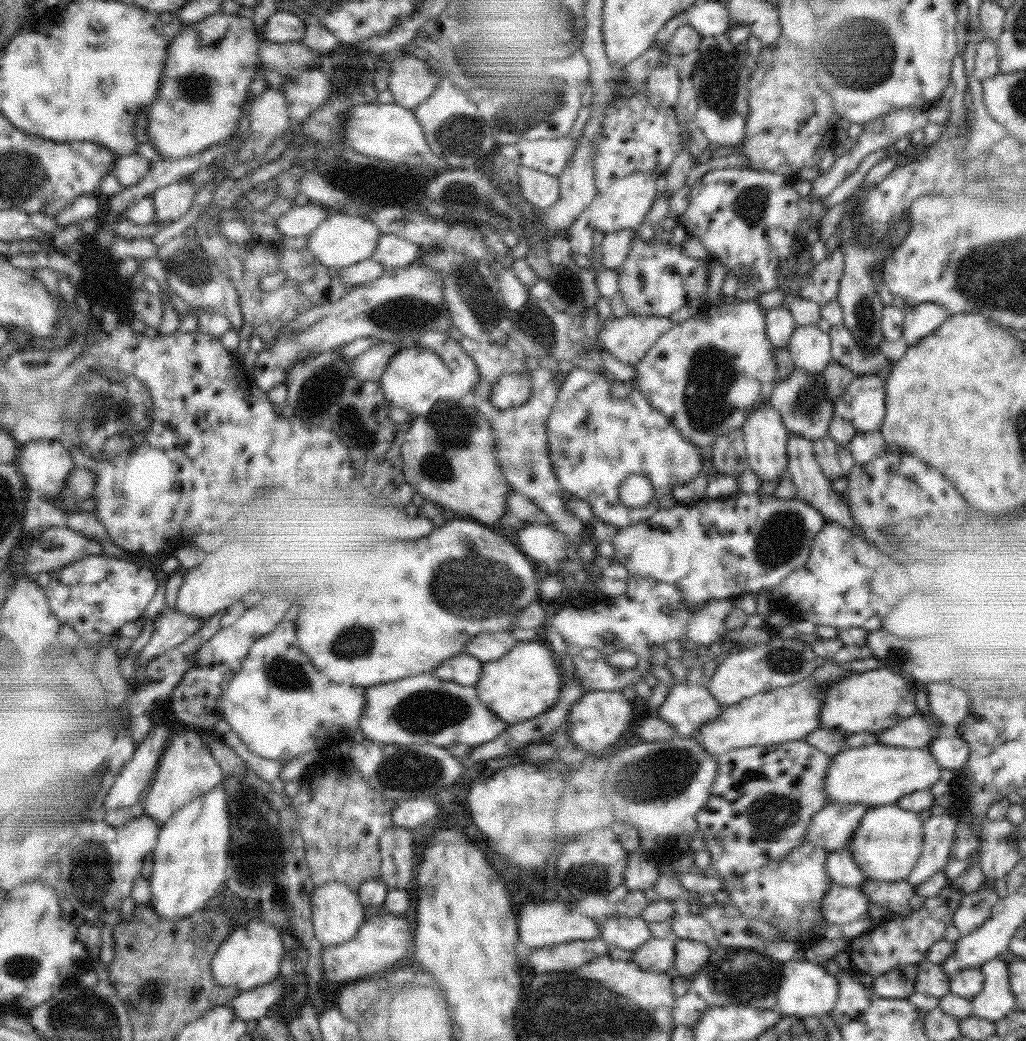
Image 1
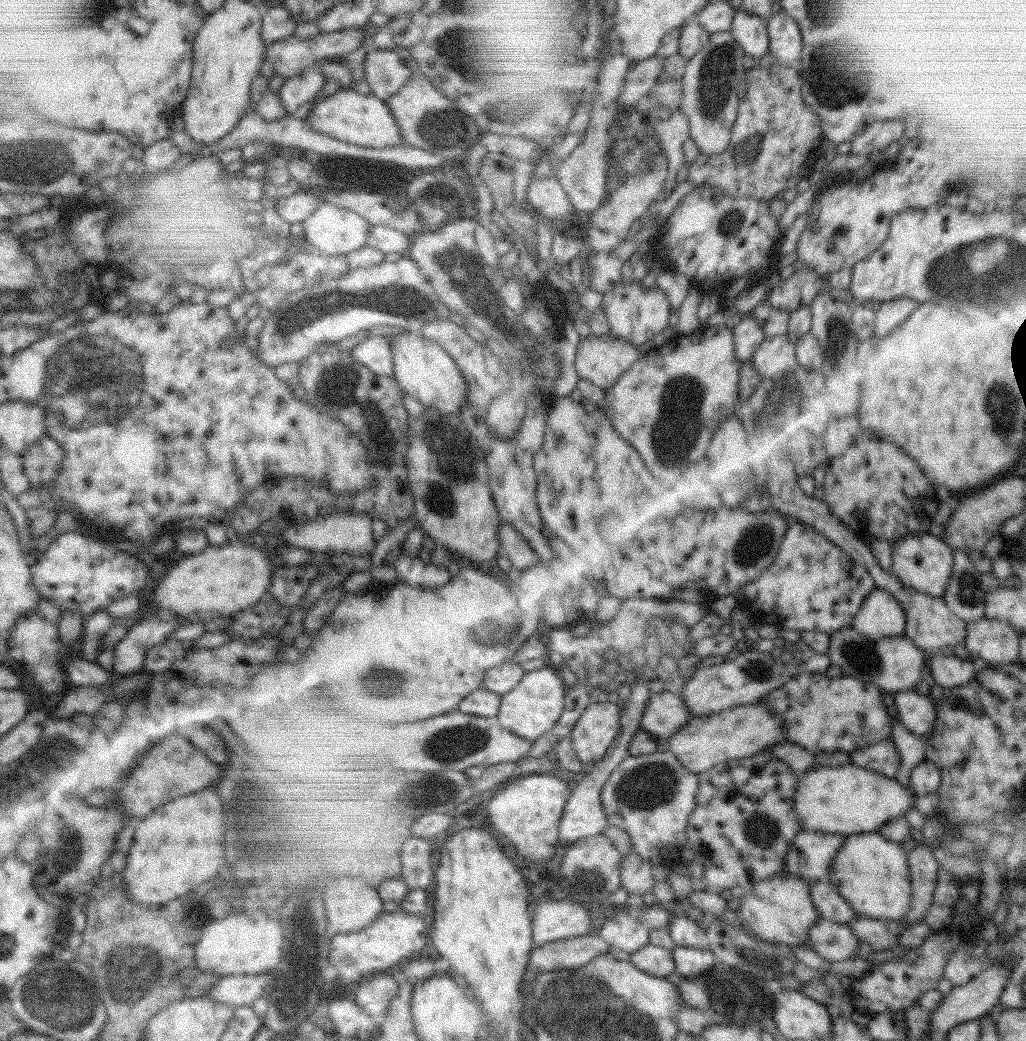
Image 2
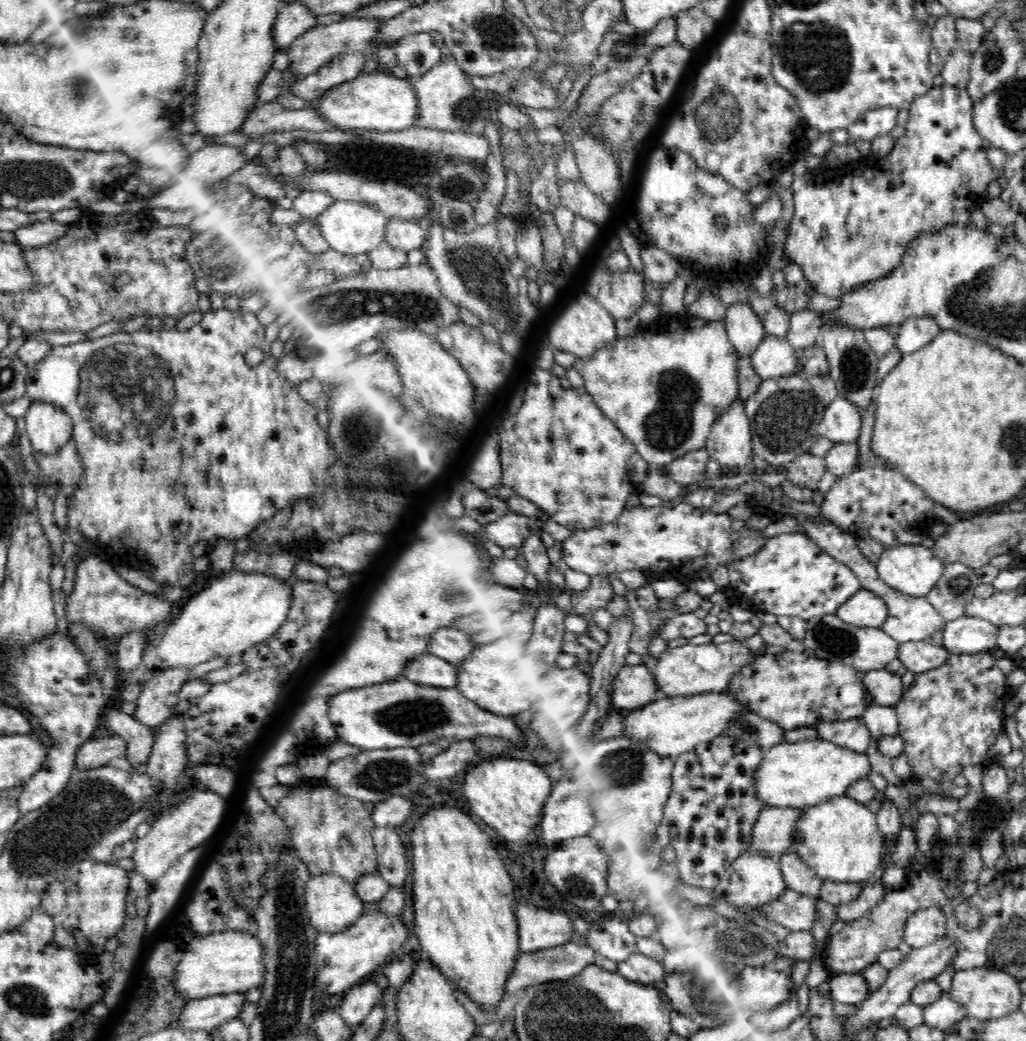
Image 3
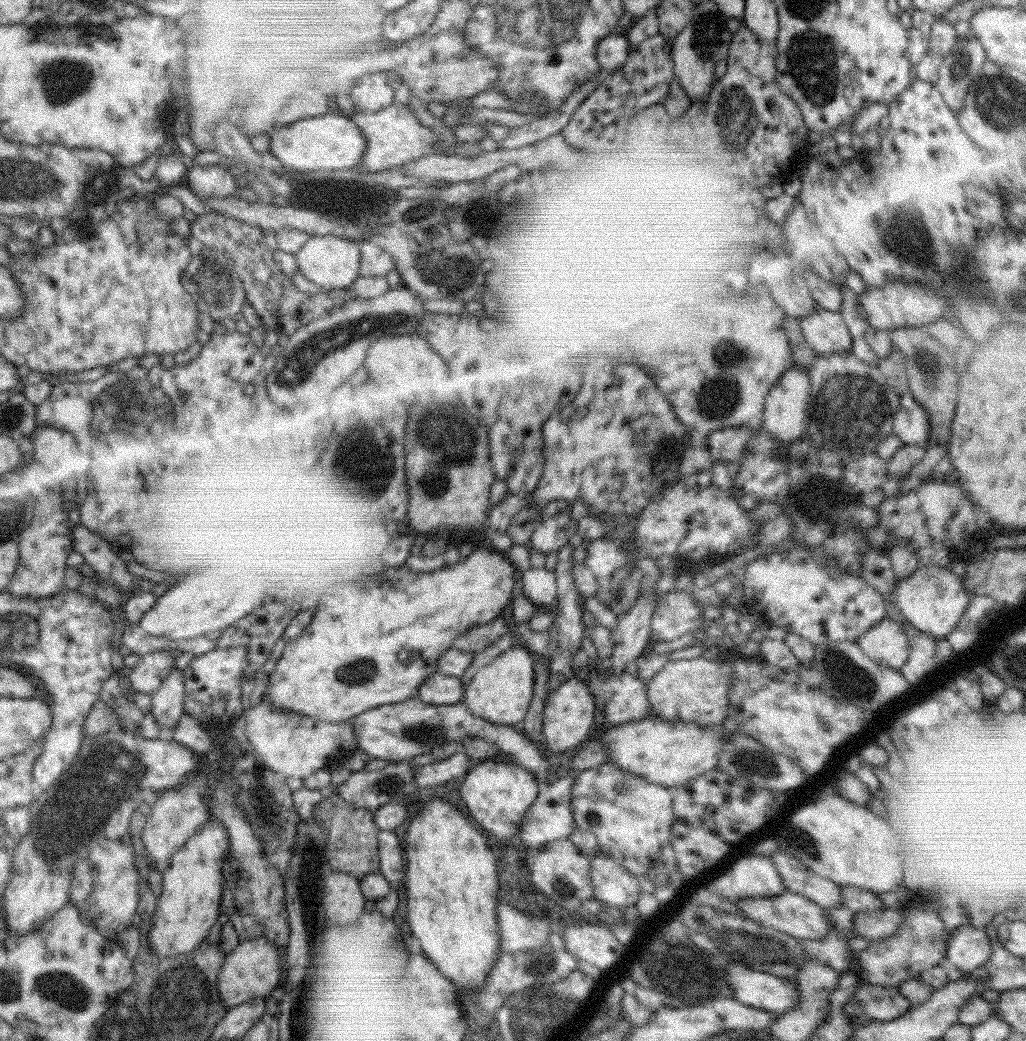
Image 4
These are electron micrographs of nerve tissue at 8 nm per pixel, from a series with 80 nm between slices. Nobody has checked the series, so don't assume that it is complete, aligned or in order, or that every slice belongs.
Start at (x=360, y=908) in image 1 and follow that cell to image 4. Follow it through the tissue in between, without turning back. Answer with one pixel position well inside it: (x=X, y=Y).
(x=343, y=900)

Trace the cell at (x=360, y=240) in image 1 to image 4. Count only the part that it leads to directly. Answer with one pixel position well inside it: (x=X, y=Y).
(x=332, y=262)

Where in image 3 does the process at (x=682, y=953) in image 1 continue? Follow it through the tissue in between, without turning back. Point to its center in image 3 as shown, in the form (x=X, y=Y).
(x=682, y=960)

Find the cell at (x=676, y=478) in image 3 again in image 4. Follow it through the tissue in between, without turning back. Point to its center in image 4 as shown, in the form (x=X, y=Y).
(x=727, y=445)

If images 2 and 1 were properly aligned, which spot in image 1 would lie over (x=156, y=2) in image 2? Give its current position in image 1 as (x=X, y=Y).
(x=118, y=5)

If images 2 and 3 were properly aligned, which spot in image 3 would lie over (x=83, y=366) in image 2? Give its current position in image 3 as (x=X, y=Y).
(x=115, y=375)

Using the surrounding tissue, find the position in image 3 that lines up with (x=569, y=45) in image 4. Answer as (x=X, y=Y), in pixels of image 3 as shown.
(x=581, y=37)

